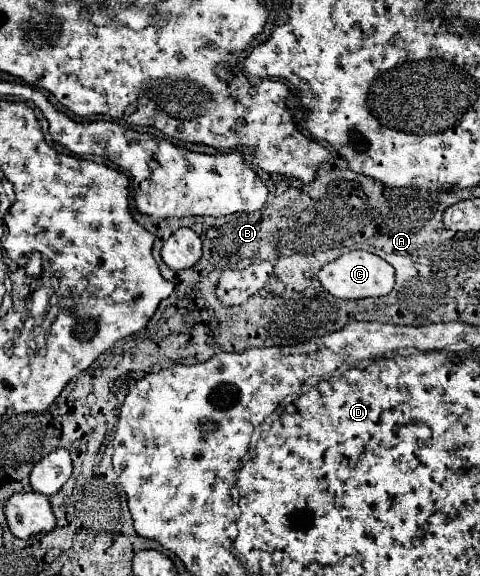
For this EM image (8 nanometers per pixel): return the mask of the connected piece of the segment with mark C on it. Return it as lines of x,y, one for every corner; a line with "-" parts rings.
351,251
335,261
327,263
319,273
317,273
321,285
325,291
329,291
333,297
339,299
365,299
365,297
381,297
389,295
395,287
395,269
383,261
381,257
367,253
367,251

